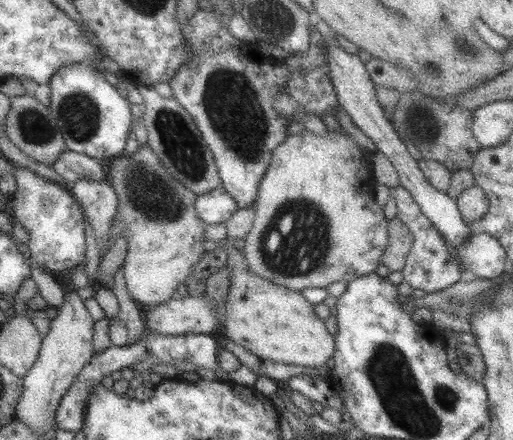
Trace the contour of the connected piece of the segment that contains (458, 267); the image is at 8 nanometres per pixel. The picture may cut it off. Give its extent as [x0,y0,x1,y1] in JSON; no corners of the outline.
[395,186,464,293]

